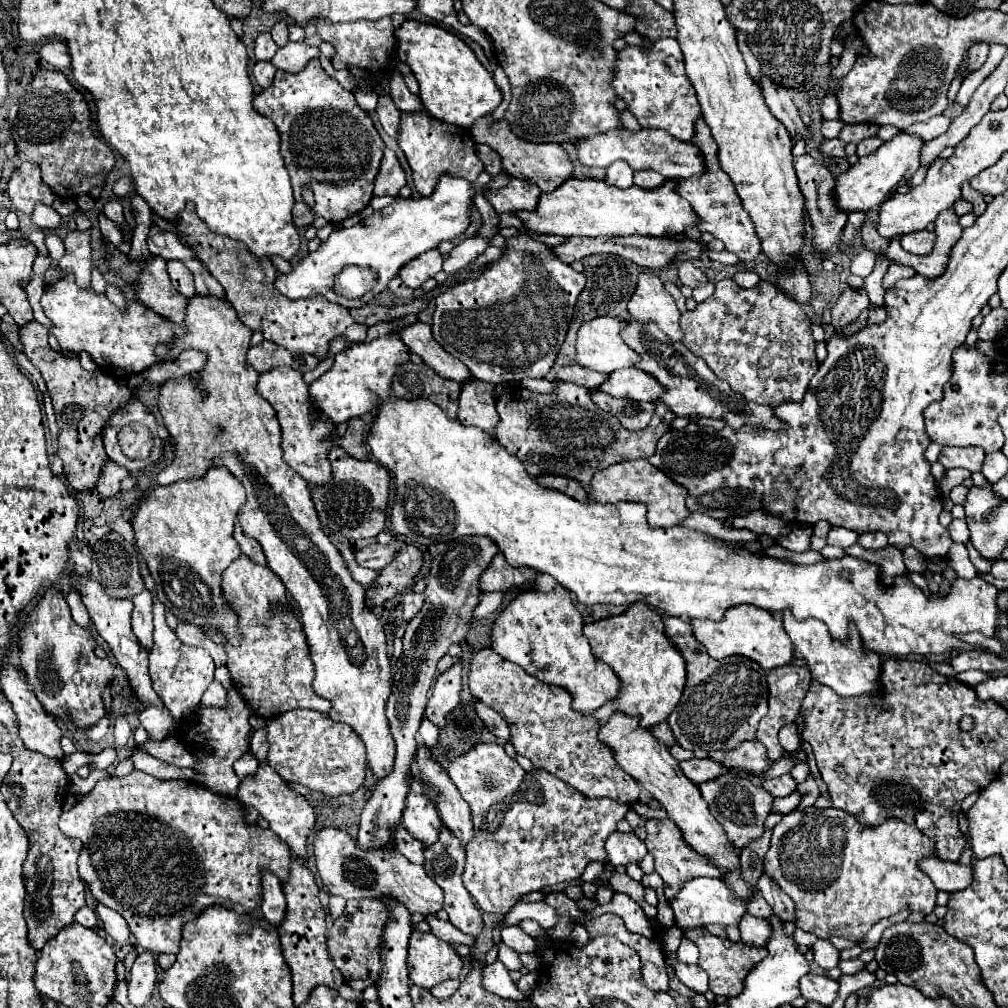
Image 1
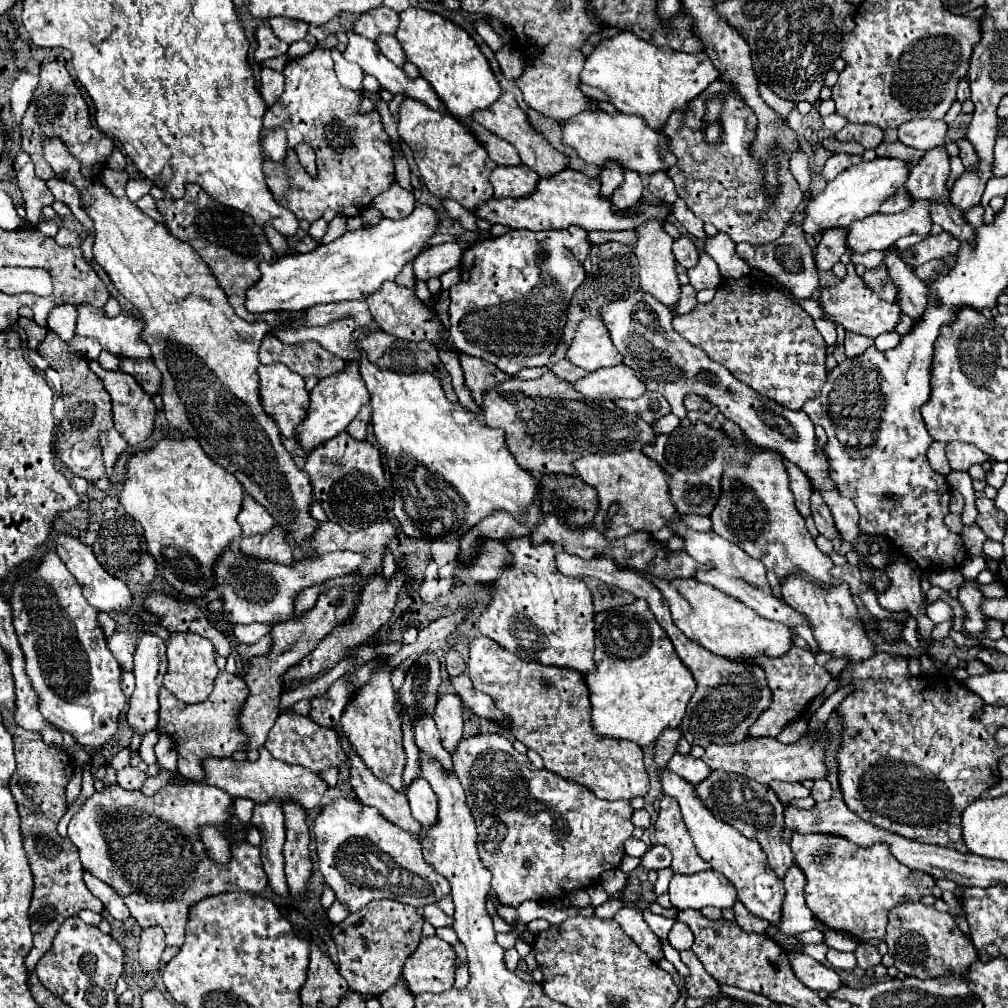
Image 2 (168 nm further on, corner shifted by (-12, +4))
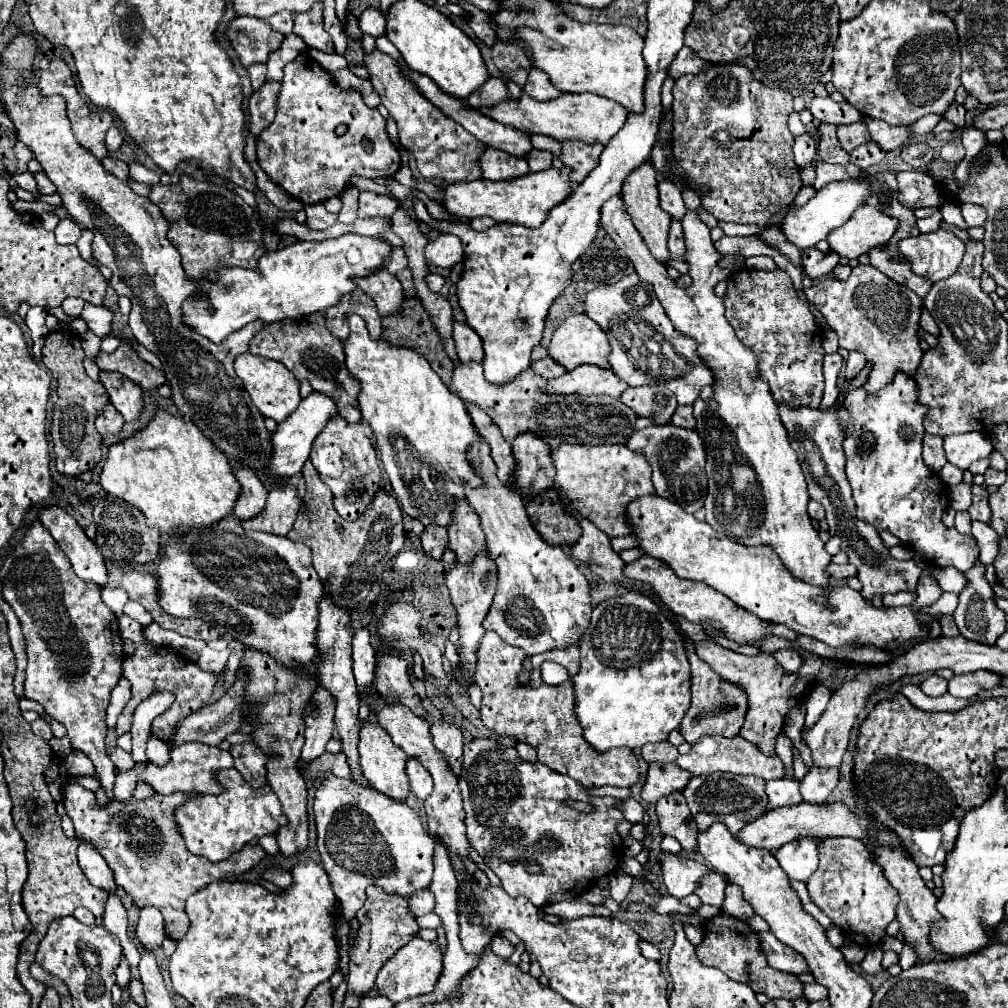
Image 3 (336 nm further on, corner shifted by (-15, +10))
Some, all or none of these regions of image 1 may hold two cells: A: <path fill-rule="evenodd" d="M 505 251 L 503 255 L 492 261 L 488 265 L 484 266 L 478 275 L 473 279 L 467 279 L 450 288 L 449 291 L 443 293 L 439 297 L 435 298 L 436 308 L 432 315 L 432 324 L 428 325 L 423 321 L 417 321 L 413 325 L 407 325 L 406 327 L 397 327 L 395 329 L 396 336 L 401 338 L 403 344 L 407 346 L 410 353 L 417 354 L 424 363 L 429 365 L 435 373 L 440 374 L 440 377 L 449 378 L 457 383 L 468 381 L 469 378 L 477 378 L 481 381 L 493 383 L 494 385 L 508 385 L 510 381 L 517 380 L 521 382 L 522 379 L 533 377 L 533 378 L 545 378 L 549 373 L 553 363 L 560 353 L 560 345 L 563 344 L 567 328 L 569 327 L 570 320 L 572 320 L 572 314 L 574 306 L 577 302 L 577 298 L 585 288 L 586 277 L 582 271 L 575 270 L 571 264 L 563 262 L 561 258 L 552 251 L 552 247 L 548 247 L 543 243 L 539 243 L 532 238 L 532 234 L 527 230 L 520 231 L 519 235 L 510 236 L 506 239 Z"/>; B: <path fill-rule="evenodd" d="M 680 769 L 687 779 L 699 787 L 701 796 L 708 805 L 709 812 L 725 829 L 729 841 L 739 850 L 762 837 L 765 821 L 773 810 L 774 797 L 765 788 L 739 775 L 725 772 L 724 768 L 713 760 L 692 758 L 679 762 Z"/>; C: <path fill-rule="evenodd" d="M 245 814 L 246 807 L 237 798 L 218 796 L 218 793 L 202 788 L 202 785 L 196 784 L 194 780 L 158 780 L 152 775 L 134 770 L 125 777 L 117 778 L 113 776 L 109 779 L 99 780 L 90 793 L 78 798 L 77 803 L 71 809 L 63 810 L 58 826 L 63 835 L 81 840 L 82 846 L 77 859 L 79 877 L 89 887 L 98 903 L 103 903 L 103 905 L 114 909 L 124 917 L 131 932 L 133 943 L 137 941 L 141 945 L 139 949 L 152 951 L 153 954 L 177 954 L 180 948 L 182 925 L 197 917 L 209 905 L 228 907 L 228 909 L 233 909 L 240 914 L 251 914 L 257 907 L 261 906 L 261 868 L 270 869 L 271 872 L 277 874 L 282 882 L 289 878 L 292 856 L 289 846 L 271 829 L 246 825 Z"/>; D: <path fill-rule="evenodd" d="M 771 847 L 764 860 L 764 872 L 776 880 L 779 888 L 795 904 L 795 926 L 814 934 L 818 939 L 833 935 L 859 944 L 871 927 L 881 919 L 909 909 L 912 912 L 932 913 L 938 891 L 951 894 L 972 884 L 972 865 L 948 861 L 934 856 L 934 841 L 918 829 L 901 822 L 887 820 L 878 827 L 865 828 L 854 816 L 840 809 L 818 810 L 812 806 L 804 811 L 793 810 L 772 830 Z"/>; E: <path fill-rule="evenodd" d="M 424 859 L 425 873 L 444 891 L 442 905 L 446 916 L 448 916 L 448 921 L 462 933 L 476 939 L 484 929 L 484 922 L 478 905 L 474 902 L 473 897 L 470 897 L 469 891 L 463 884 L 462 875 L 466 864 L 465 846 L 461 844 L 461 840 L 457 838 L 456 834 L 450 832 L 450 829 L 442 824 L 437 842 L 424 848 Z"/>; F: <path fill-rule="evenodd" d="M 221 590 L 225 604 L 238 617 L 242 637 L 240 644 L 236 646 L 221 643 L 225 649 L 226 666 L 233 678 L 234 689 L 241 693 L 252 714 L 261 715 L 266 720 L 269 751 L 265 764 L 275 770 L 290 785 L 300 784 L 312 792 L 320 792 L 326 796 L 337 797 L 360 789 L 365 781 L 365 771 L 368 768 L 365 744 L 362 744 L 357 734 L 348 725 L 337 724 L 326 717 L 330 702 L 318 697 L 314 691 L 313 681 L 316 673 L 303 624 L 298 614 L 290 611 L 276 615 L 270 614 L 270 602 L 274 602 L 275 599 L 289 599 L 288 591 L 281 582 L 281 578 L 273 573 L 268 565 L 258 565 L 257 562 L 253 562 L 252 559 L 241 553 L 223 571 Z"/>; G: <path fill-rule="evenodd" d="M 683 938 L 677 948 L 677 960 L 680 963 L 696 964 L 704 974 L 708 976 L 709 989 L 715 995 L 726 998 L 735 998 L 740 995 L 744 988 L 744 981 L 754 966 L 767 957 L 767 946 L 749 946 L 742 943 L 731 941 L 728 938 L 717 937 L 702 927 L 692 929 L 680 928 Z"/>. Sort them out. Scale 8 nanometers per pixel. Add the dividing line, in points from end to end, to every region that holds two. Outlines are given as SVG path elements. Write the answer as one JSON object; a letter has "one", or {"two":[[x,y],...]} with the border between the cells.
{"A":{"two":[[430,325],[434,340],[457,358],[468,369],[472,377]]},"B":{"two":[[724,772],[704,780],[698,786]]},"C":"one","D":{"two":[[933,855],[923,856],[916,863],[916,866],[938,890]]},"E":"one","F":{"two":[[325,713],[314,709],[294,708],[266,720]]},"G":{"two":[[683,938],[685,937],[691,941],[697,948],[699,954],[695,960],[696,963]]}}

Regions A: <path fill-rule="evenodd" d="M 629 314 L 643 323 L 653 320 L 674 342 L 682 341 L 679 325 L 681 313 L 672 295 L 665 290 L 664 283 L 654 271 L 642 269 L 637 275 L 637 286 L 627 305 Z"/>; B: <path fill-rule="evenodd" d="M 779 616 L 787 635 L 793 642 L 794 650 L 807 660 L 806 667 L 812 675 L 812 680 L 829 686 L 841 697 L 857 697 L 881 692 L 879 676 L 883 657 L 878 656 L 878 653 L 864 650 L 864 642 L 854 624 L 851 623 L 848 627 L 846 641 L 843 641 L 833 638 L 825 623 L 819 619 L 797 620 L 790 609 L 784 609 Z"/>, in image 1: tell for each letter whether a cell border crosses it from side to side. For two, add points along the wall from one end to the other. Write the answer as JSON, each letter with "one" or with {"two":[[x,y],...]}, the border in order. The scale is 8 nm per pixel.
{"A":"one","B":"one"}

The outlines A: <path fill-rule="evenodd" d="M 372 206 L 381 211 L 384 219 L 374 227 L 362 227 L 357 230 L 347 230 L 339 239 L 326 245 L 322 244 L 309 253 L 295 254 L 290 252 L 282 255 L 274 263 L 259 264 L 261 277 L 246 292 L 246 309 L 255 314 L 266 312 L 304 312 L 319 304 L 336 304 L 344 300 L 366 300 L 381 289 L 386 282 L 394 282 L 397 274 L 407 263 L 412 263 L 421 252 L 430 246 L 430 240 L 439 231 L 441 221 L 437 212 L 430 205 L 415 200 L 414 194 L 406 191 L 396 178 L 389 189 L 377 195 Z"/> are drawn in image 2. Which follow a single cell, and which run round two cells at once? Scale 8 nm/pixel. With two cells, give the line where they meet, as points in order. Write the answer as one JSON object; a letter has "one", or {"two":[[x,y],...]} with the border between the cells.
{"A":{"two":[[415,201],[412,211],[406,216],[395,219],[384,218]]}}

